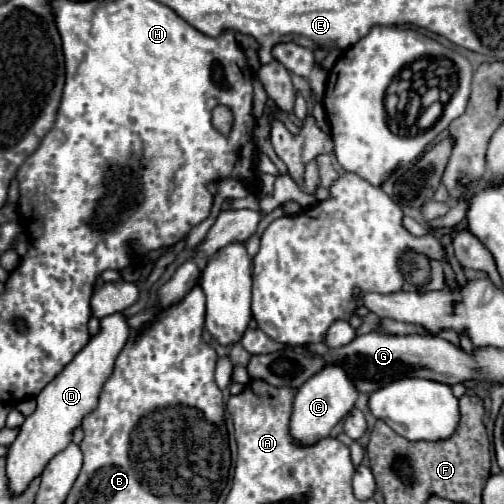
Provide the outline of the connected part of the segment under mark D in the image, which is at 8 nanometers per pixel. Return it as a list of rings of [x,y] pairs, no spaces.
[[[122,312],[104,316],[100,320],[98,334],[92,336],[86,348],[82,348],[82,352],[78,352],[78,356],[74,356],[74,360],[38,394],[38,408],[26,418],[26,422],[18,430],[16,440],[8,448],[6,474],[10,490],[14,494],[22,494],[32,478],[36,478],[44,470],[50,458],[54,458],[62,448],[66,448],[66,444],[72,442],[74,428],[78,428],[84,416],[88,416],[98,406],[102,384],[110,378],[114,360],[126,346],[128,338],[130,326]]]

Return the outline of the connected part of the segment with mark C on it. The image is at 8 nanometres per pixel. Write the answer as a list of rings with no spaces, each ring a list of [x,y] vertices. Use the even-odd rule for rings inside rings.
[[[322,368],[318,376],[312,376],[296,392],[292,420],[290,420],[292,438],[302,444],[314,444],[326,438],[330,430],[336,426],[336,422],[354,408],[356,398],[358,398],[358,390],[354,388],[354,384],[350,384],[350,376],[346,376],[342,368]]]

